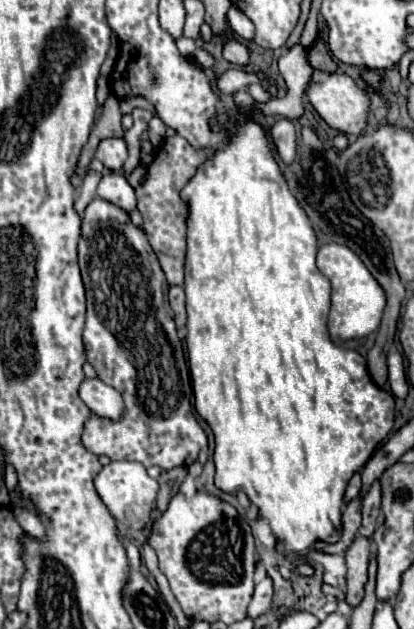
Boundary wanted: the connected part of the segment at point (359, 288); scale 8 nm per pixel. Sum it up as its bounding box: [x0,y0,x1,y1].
[316,242,386,344]

